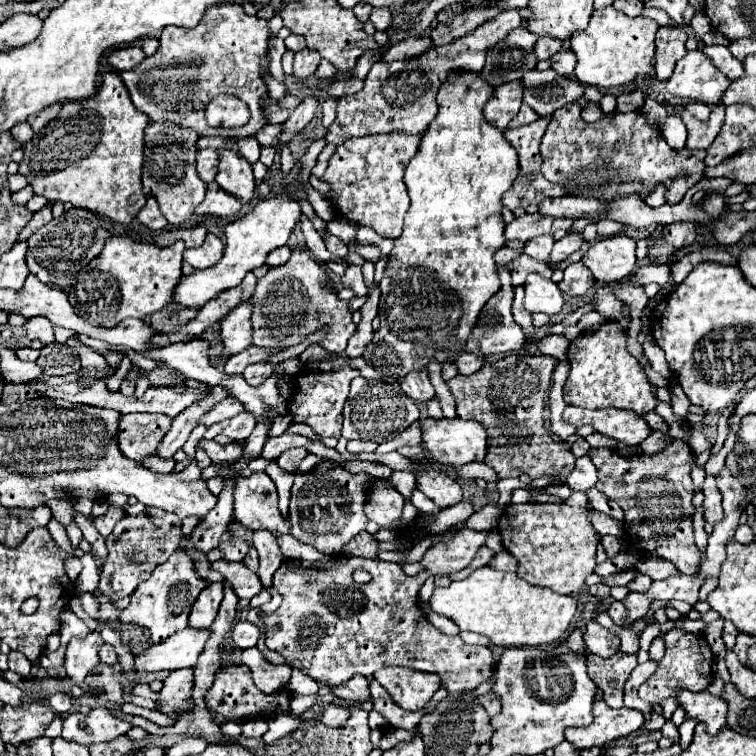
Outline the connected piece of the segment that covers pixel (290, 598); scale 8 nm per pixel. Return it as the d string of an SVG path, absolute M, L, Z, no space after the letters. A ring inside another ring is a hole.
M461 529L455 539L435 543L433 547L427 549L427 553L421 559L423 571L417 573L415 577L405 575L401 565L381 561L381 559L363 559L363 557L347 557L347 555L333 555L329 561L335 563L301 563L287 559L281 563L281 567L273 575L273 587L281 593L283 603L277 611L271 615L259 617L265 627L265 645L271 651L281 653L291 667L297 667L301 673L309 675L315 679L319 685L341 685L353 675L373 675L381 667L387 665L399 665L399 667L411 667L417 671L429 671L437 673L441 677L441 683L447 687L449 693L461 693L461 691L473 691L481 683L485 683L491 673L493 673L493 655L489 647L481 645L467 645L461 641L461 637L447 637L441 631L437 631L427 617L423 615L419 607L419 589L423 581L429 575L435 573L453 573L465 569L471 559L475 557L477 549L485 545L485 533L471 531L471 529ZM355 569L365 569L371 575L369 583L355 583L353 581L353 571Z

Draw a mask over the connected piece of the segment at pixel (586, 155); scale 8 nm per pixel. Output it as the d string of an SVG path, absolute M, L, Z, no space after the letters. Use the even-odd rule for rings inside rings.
M577 103L557 109L541 141L543 175L553 183L567 183L567 191L579 197L613 201L639 193L647 197L657 183L669 187L667 203L679 203L685 193L703 179L705 151L671 151L659 129L645 123L643 113L611 113L595 123L581 119ZM619 183L639 183L639 187L617 187Z

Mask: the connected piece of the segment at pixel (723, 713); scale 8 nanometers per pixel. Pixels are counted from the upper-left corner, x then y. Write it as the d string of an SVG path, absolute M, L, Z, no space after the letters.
M679 691L677 695L679 705L687 711L687 717L695 717L703 723L707 723L707 733L717 735L727 719L727 703L721 697L711 695L709 691L703 693L691 693L691 691Z

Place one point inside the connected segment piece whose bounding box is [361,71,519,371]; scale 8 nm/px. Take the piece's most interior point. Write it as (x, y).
(440, 273)

